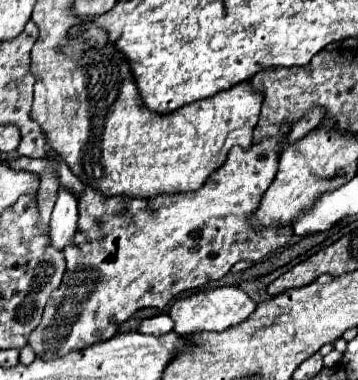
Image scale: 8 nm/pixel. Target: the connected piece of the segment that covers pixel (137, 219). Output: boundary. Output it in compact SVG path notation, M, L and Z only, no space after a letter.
M273 137L273 141L263 141L247 151L233 147L221 169L213 171L205 185L193 193L133 199L127 195L105 197L97 189L87 187L79 199L79 229L75 241L63 251L67 259L63 283L47 301L43 319L27 341L27 345L35 351L35 357L45 361L57 359L71 351L81 351L89 345L107 341L137 309L163 309L179 293L197 289L207 281L221 279L237 261L261 261L265 255L285 245L291 239L293 229L285 229L285 233L273 233L273 229L265 229L265 233L253 233L253 229L245 225L245 219L249 213L253 213L253 205L257 205L257 197L265 193L277 173L277 147L281 139L283 137Z

